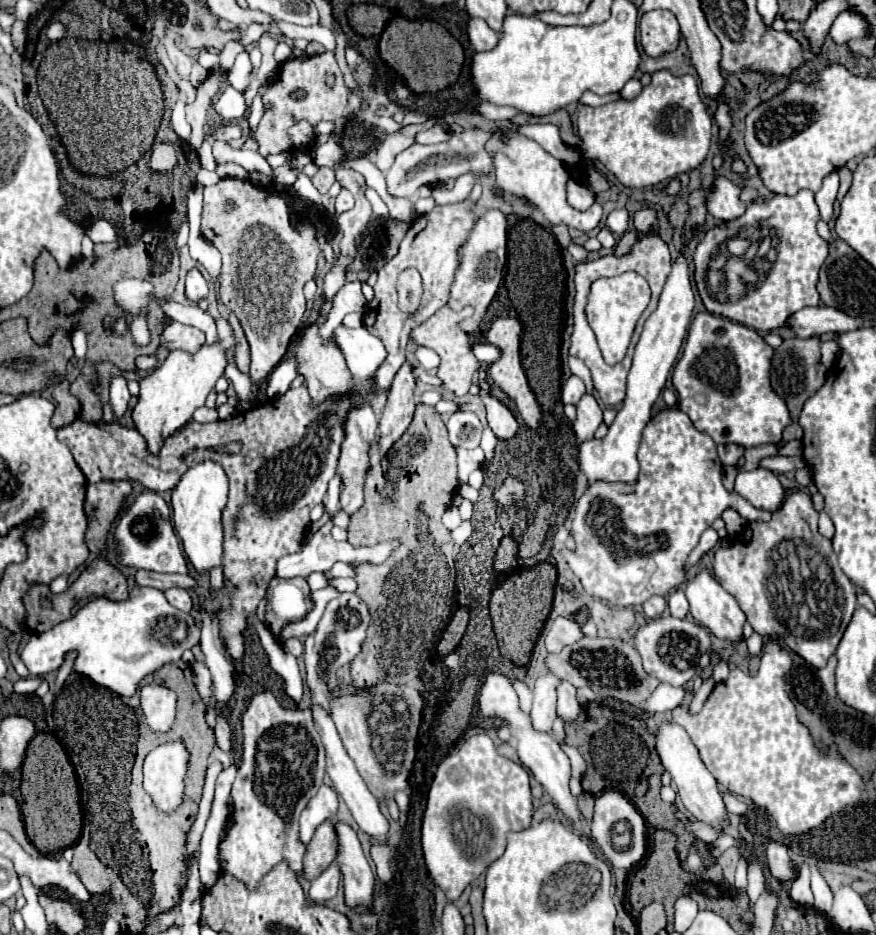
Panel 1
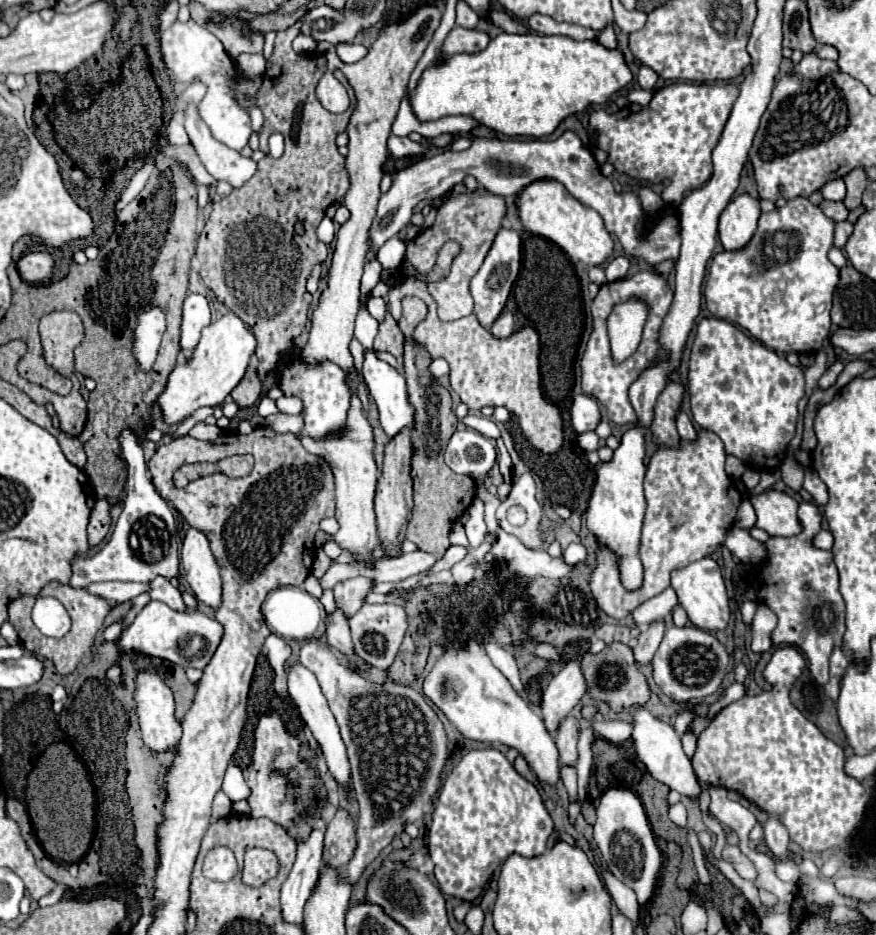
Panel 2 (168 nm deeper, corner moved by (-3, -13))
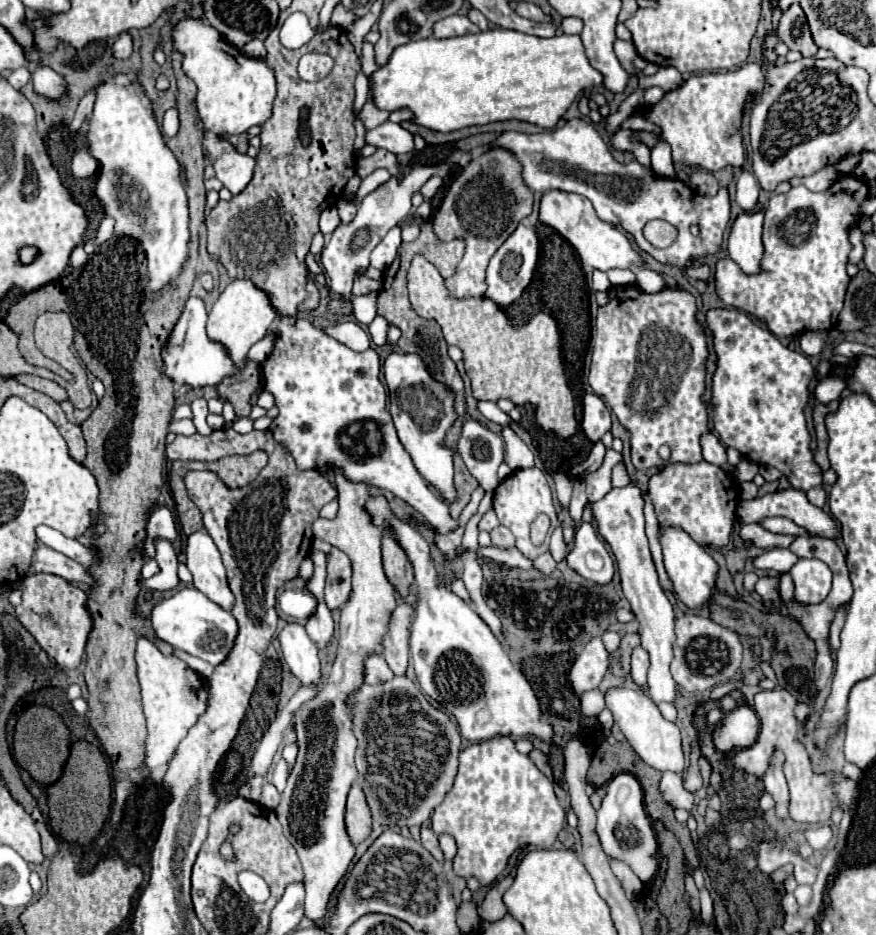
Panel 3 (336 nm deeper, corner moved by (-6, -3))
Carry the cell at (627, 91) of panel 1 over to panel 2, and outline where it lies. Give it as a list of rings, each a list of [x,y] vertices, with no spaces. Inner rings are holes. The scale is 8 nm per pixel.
[[[632,90],[628,94],[628,100],[634,102],[634,104],[640,104],[640,106],[646,106],[654,96],[654,90]]]

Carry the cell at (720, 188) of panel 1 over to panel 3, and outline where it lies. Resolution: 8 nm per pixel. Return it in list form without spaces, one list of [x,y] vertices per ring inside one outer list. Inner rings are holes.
[[[757,208],[753,212],[741,212],[731,224],[727,252],[745,274],[759,272],[759,260],[763,254],[761,244],[763,210],[765,208]]]

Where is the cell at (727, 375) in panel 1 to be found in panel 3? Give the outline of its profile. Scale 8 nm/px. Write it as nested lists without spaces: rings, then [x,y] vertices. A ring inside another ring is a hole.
[[[715,308],[707,310],[705,326],[713,334],[713,348],[717,354],[717,366],[711,380],[711,412],[713,426],[725,446],[737,448],[743,458],[759,466],[775,466],[781,470],[793,488],[811,490],[821,486],[821,470],[813,464],[813,454],[809,450],[809,432],[805,426],[803,410],[809,398],[809,382],[815,370],[805,354],[783,346],[769,330],[751,322],[743,312],[735,308]]]

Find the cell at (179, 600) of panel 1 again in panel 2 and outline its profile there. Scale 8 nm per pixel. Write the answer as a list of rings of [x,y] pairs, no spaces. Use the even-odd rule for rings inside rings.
[[[156,576],[150,582],[150,596],[152,596],[152,600],[164,602],[174,610],[186,610],[184,602],[182,602],[182,596],[180,596],[180,590],[174,588],[164,576]]]

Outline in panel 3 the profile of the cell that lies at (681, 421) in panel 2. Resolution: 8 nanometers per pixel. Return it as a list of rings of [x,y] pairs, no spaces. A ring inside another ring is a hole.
[[[705,432],[701,436],[701,450],[703,450],[703,458],[711,464],[717,464],[721,466],[725,472],[731,472],[735,474],[735,468],[727,464],[727,458],[725,458],[725,446],[717,440],[717,436],[713,432]]]

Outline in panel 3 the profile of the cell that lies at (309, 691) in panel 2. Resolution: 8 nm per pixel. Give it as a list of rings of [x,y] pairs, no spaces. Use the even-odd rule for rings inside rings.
[[[287,624],[279,634],[283,658],[291,670],[291,674],[303,684],[319,684],[321,682],[321,664],[319,652],[315,644],[309,640],[305,626],[301,624]]]

